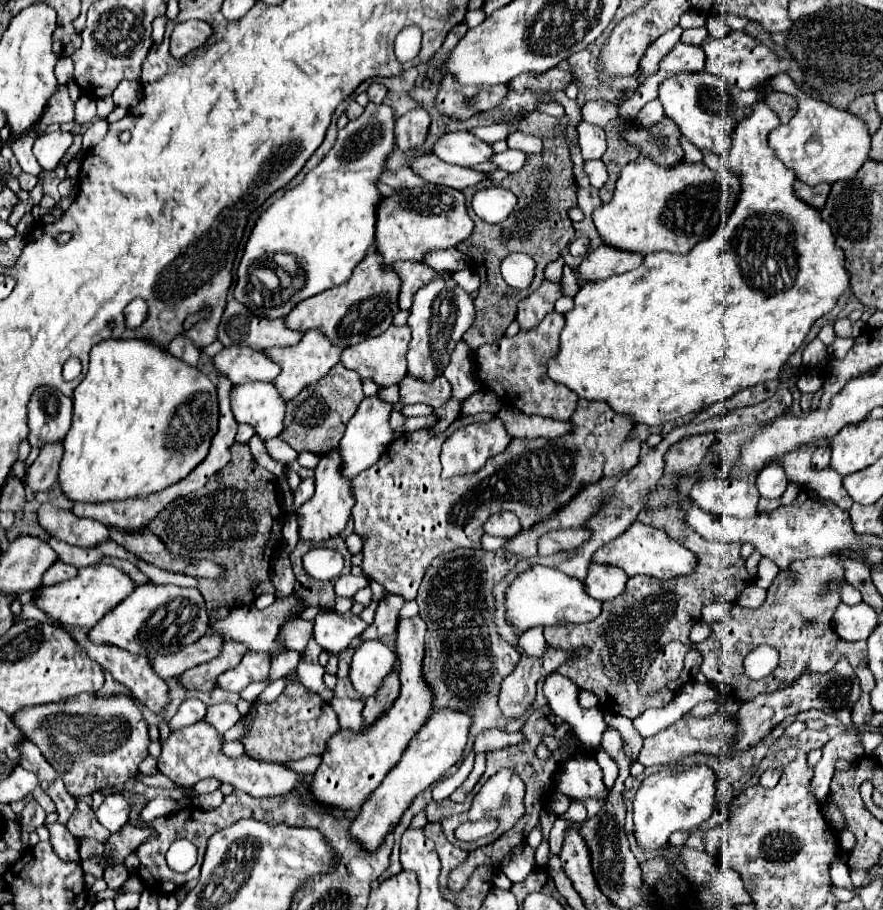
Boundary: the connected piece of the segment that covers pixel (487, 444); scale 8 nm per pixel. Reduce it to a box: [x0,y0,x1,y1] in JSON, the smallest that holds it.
[441,416,511,479]

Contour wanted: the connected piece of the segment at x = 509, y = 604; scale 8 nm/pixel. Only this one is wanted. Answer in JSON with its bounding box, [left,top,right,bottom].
[505,565,601,635]

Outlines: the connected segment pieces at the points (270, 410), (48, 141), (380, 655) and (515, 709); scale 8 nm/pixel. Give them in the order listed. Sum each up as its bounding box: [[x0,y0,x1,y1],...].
[[231,383,285,441],[33,131,73,171],[351,641,397,697],[499,647,569,721]]

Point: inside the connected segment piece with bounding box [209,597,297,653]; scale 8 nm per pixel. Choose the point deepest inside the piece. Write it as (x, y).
(257, 630)

